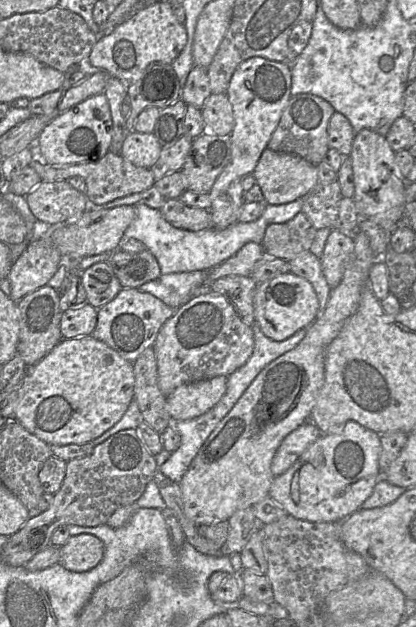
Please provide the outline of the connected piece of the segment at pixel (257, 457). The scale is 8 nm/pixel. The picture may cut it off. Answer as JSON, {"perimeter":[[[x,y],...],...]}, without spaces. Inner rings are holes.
{"perimeter":[[[357,229],[354,235],[354,251],[350,255],[340,284],[330,292],[324,312],[305,329],[303,340],[294,349],[272,361],[257,375],[201,446],[178,483],[185,515],[198,527],[228,520],[237,510],[252,507],[269,496],[275,477],[271,472],[272,459],[283,439],[310,417],[318,393],[324,384],[326,348],[338,336],[346,320],[357,311],[362,292],[369,286],[370,268],[376,260],[367,235]]]}

